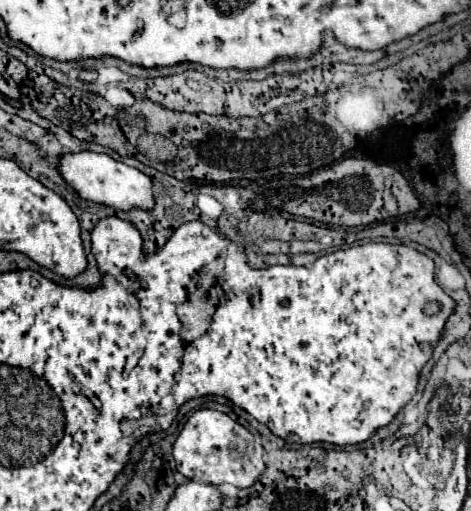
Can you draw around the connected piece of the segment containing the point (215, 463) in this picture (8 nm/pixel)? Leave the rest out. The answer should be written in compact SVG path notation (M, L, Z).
M199 409L185 423L173 445L173 459L177 463L177 471L189 479L223 485L231 483L237 489L247 489L259 483L267 465L263 461L265 449L249 429L233 421L229 415L215 409Z

